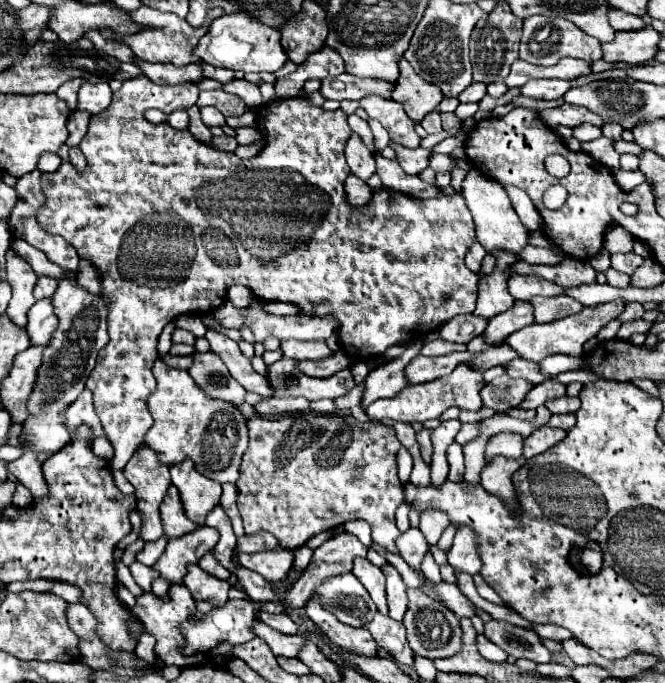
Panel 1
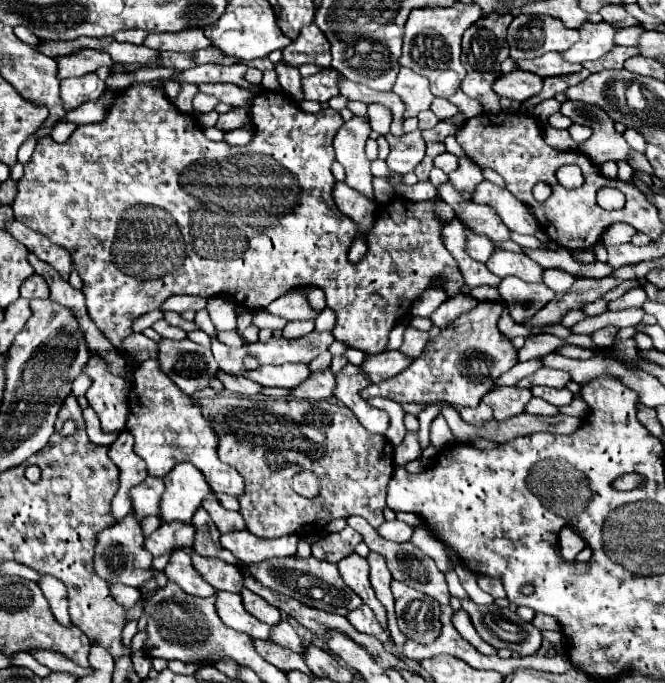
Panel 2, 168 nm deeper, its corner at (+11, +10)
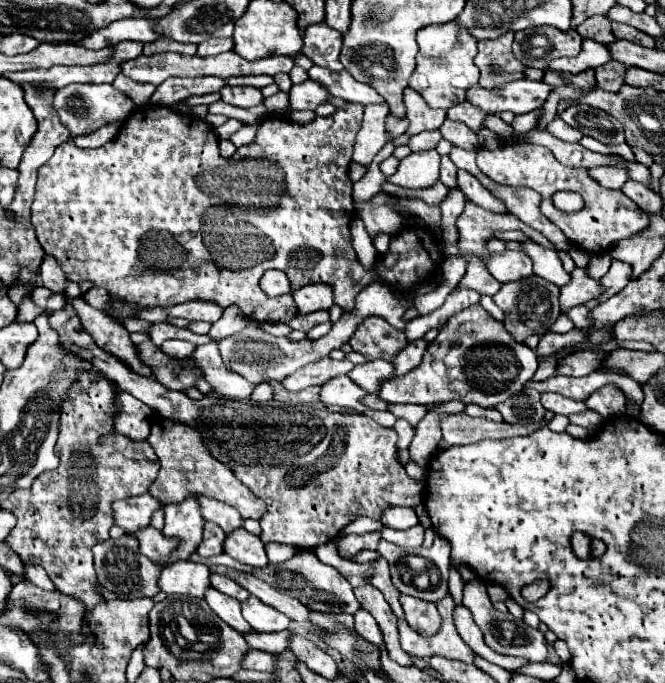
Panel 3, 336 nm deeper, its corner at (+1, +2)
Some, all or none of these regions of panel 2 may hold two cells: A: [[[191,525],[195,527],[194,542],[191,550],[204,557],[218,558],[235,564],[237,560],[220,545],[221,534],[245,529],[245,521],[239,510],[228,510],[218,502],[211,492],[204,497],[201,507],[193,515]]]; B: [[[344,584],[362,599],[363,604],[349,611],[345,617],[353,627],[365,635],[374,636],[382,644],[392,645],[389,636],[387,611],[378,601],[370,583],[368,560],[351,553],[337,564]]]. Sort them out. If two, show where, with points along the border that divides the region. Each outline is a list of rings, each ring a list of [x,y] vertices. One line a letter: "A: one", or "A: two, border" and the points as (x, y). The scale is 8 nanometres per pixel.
A: two, border (201, 505), (211, 519), (221, 533)
B: two, border (363, 604), (373, 612), (379, 624), (388, 632)

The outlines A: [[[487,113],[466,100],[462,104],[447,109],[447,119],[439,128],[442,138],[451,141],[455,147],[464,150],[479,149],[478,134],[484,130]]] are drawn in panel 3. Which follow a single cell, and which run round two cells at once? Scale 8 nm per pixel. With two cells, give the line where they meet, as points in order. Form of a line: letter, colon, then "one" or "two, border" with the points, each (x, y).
A: two, border (447, 118), (460, 120), (477, 134)

